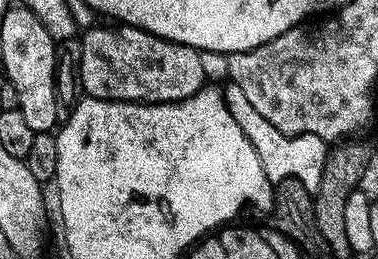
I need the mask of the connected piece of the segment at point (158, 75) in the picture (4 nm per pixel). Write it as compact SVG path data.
M108 27L112 28L92 28L79 37L80 84L91 99L169 104L190 98L205 87L205 57L200 49L164 40L141 28Z

